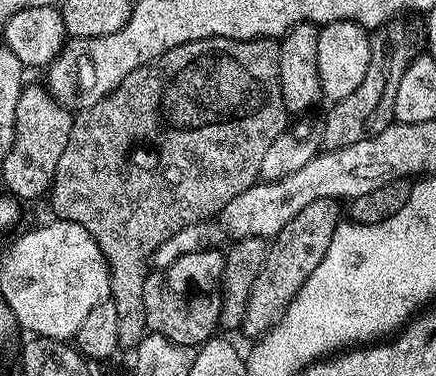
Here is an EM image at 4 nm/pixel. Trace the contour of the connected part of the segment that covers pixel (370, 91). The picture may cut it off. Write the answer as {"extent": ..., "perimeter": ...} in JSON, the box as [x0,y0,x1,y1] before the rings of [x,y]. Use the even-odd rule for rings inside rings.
{"extent":[321,21,415,149],"perimeter":[[[391,21],[370,35],[368,73],[360,89],[356,89],[356,93],[352,93],[346,99],[337,100],[331,106],[334,108],[327,113],[326,119],[321,120],[323,148],[333,149],[352,145],[356,141],[364,141],[395,122],[396,91],[400,89],[400,79],[404,77],[404,69],[408,69],[415,54],[414,39],[402,21]]]}

